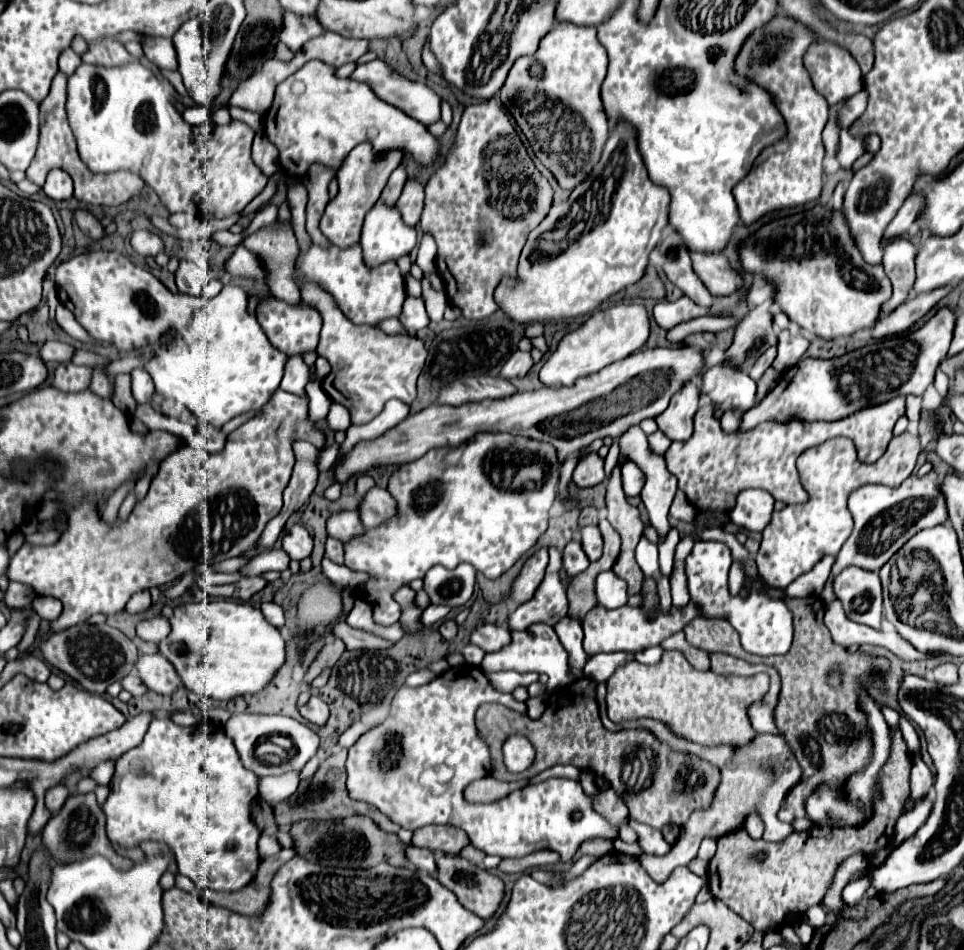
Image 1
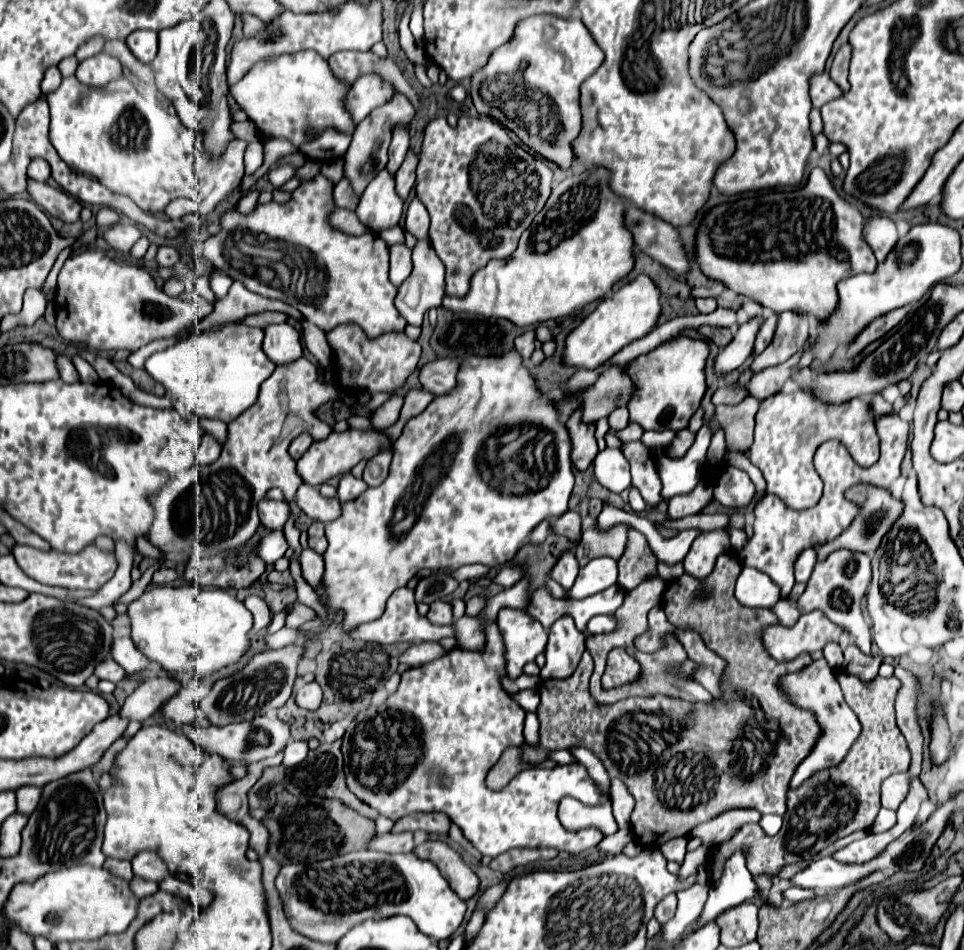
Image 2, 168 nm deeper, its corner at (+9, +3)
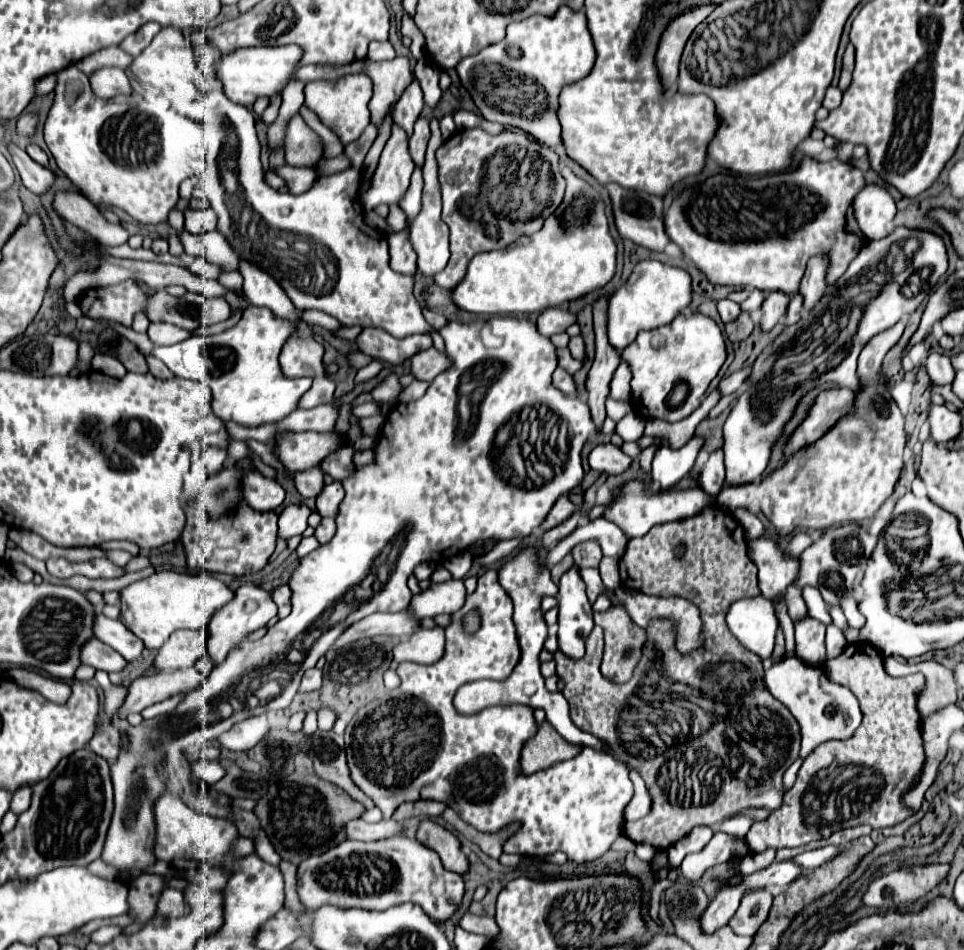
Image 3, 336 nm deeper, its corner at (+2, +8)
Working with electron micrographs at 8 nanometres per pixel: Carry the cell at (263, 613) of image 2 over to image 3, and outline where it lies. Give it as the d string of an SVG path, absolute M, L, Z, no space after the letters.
M244 584L236 590L236 596L230 604L226 604L222 610L218 610L214 614L214 618L208 624L210 630L210 640L208 640L208 654L214 662L214 666L218 666L220 662L224 662L224 658L238 648L242 642L248 640L248 636L252 632L256 632L258 628L266 626L274 616L278 614L278 608L270 596L270 592L254 586L254 584Z

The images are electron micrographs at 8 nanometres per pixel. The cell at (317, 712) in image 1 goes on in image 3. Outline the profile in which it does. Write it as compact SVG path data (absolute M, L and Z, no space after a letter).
M312 668L304 674L302 684L300 684L300 692L316 692L322 686L322 672L318 668Z

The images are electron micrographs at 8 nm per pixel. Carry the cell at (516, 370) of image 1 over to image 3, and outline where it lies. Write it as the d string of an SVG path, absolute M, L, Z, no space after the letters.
M550 308L550 310L544 310L536 322L536 328L542 336L550 338L552 334L560 334L564 332L570 324L576 322L576 316L570 314L568 310L562 310L562 308Z

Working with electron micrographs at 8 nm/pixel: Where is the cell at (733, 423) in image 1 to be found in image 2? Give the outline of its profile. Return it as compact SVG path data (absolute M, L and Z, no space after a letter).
M705 423L697 435L693 445L689 447L689 451L679 457L679 459L669 459L665 455L659 455L655 459L657 463L657 473L661 479L661 499L667 501L675 495L681 493L689 493L693 491L693 487L699 483L701 479L701 471L703 471L703 461L707 455L707 447L711 443L711 429Z

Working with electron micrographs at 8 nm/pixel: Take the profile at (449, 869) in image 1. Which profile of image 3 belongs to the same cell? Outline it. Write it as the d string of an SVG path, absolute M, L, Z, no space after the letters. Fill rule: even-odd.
M424 820L416 832L416 838L420 844L424 844L426 848L432 848L434 852L440 854L442 864L446 870L450 872L458 872L458 874L466 874L470 870L470 862L462 852L460 840L448 832L446 828L438 826L432 820ZM428 840L428 842L426 842Z

